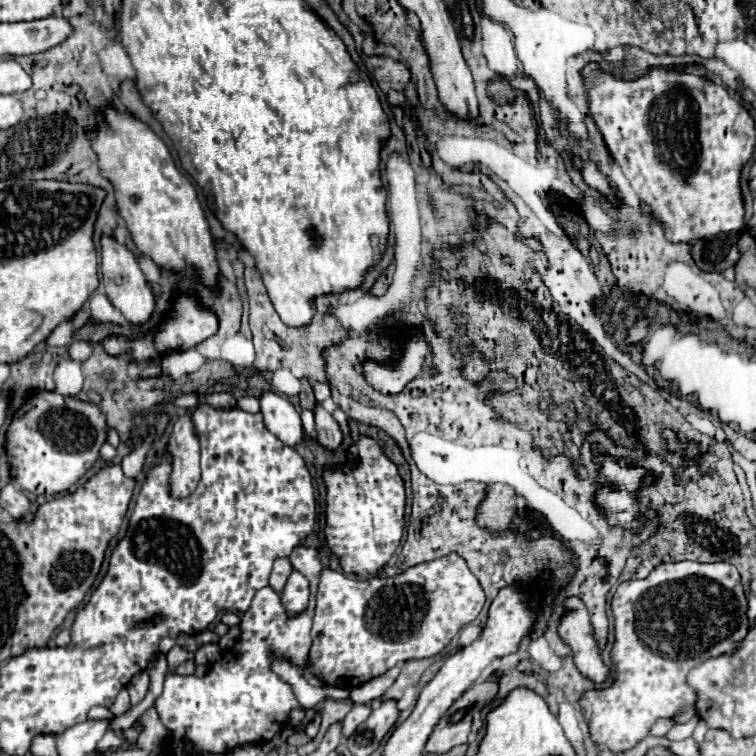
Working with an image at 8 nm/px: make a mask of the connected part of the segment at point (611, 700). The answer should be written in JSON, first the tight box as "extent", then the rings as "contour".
{"extent":[580,560,748,754],"contour":[[[682,560],[660,562],[644,580],[632,578],[620,582],[610,608],[614,616],[614,646],[610,650],[610,658],[616,666],[616,678],[608,688],[584,692],[580,696],[580,706],[588,722],[590,738],[598,746],[620,754],[646,738],[658,718],[672,718],[680,708],[696,704],[698,694],[686,682],[686,676],[702,662],[732,652],[744,640],[748,634],[748,600],[740,574],[732,564]]]}

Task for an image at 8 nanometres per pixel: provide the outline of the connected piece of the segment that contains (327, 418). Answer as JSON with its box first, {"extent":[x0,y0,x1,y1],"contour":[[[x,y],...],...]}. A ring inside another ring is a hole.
{"extent":[314,402,342,450],"contour":[[[320,402],[314,406],[314,420],[316,420],[318,442],[322,446],[326,446],[328,450],[336,450],[342,444],[342,430],[340,430],[338,422],[332,418],[332,414],[328,410],[324,410],[324,406]]]}

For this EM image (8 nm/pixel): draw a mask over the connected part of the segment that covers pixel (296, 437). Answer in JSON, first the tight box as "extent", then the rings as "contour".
{"extent":[260,390,304,446],"contour":[[[268,390],[260,394],[260,412],[264,416],[266,428],[284,440],[284,444],[294,446],[304,438],[302,420],[296,408],[290,404],[290,400],[282,398],[280,394]]]}

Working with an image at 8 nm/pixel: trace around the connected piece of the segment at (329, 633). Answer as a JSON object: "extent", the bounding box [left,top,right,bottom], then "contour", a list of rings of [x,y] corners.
{"extent":[308,552,484,690],"contour":[[[456,552],[412,566],[394,578],[354,580],[324,568],[316,594],[308,672],[328,686],[352,690],[396,664],[436,656],[462,626],[476,620],[484,600],[480,582]]]}

